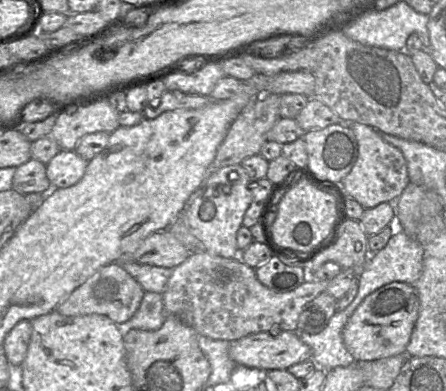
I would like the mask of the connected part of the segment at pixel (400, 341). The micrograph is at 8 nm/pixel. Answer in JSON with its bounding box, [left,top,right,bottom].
[342,284,419,362]

